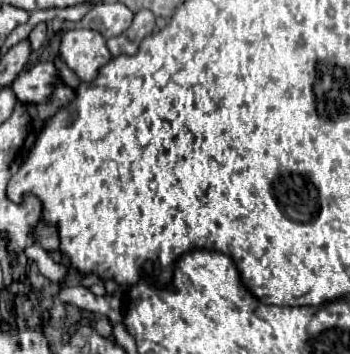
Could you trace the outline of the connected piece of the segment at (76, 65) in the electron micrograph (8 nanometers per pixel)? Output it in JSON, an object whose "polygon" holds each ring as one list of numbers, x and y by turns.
{"polygon":[[75,28,61,38,61,58,63,62,83,80,91,82,93,74,109,62,113,56,107,50,107,42,101,32,91,28]]}

